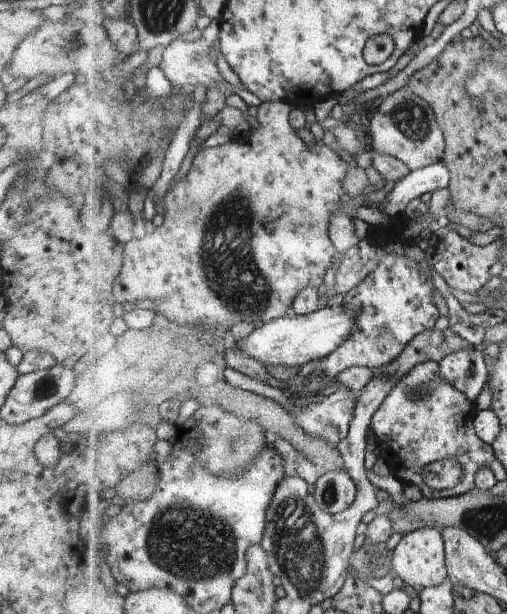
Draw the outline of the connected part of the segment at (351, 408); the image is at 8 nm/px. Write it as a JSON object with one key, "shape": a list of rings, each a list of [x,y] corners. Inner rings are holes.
{"shape":[[[229,367],[224,368],[224,378],[228,378],[228,384],[233,388],[238,387],[243,390],[252,391],[255,394],[266,396],[267,398],[276,399],[297,418],[297,423],[313,437],[327,438],[330,442],[333,442],[333,445],[337,446],[343,438],[348,436],[358,400],[351,388],[344,387],[344,389],[325,396],[320,402],[314,402],[308,405],[304,401],[300,401],[297,396],[294,393],[290,393],[290,391],[279,387],[277,388],[276,386],[270,386],[270,384],[266,384],[266,382],[262,380],[253,379]]]}

